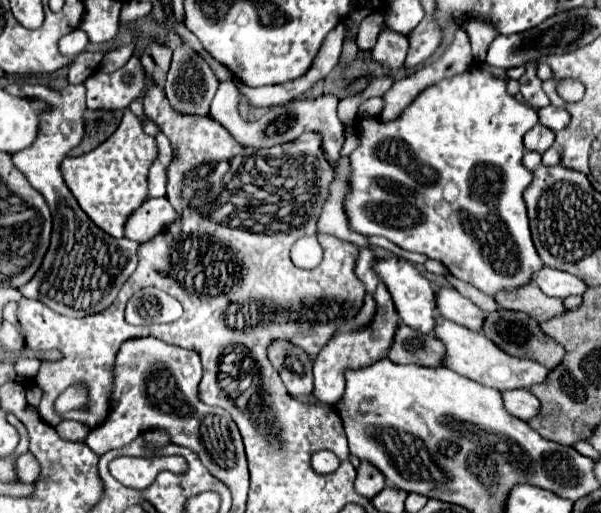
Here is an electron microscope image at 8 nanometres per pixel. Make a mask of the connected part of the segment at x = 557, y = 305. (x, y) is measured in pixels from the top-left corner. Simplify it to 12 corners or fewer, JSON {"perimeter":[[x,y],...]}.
{"perimeter":[[535,284],[501,290],[495,302],[533,320],[563,314],[563,300],[545,296]]}

